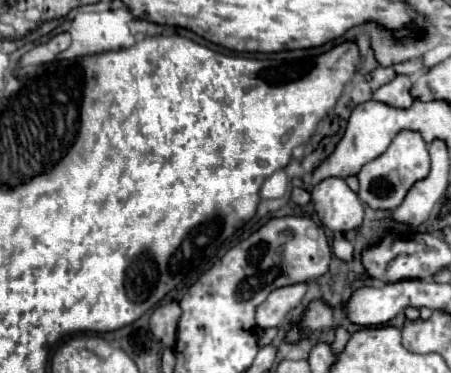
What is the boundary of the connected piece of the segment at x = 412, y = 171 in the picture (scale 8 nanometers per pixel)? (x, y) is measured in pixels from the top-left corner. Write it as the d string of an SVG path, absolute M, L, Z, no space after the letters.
M401 130L393 138L393 142L385 150L385 154L381 154L373 162L365 164L361 168L361 172L357 174L359 184L361 184L359 198L361 198L361 202L369 204L375 210L393 210L403 202L403 198L411 190L411 186L415 182L423 180L427 174L429 174L429 152L427 152L425 140L421 138L419 132Z

